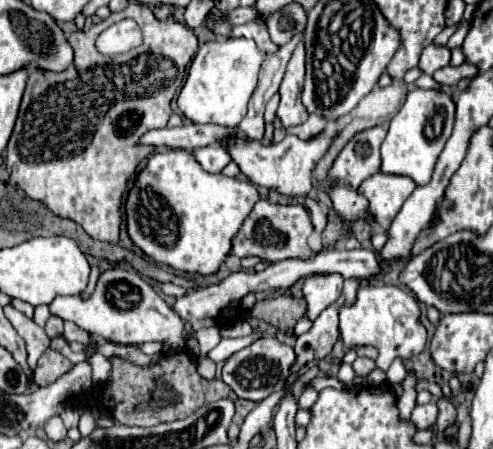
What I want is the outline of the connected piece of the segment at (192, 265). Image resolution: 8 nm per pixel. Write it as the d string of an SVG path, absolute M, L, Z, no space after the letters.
M161 150L149 158L147 168L129 190L127 230L131 240L157 264L209 276L227 262L233 238L255 200L259 200L259 194L251 182L209 174L191 152Z

